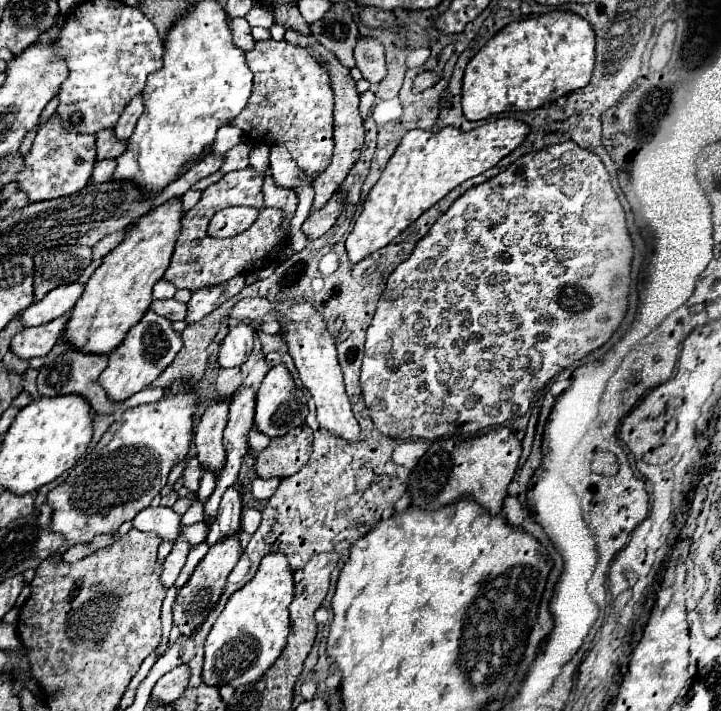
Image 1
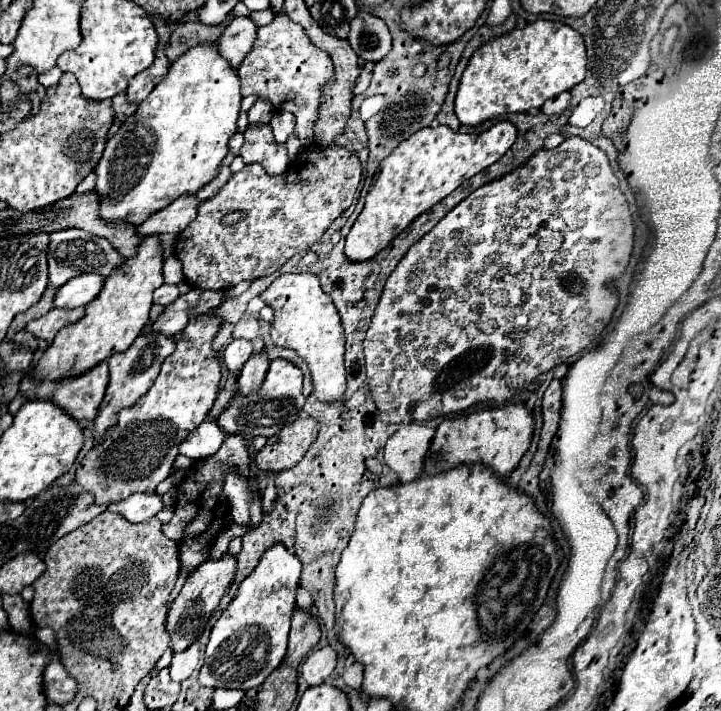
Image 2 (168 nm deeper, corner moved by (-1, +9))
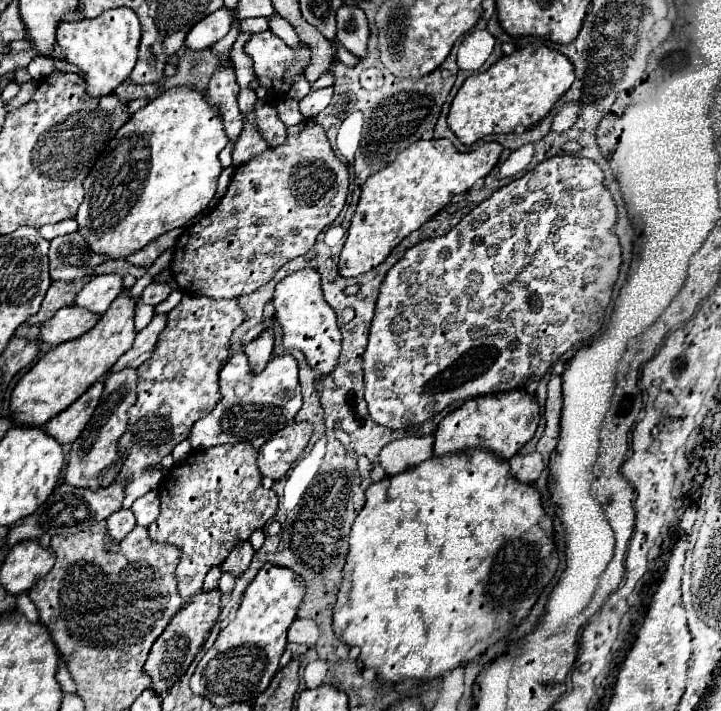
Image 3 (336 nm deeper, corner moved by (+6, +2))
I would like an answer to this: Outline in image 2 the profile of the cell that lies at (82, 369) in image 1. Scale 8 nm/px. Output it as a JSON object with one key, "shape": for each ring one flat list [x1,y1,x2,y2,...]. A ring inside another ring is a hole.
{"shape":[[101,361,83,375,57,381,51,401,67,409,67,413,71,413,71,417,75,417,77,421,93,421,105,397,107,379,107,361]]}

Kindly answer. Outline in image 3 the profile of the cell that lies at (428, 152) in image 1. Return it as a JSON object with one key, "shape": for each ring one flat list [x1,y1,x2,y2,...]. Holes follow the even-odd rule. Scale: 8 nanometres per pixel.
{"shape":[[418,140,398,154,384,170,372,174,360,194,356,214,350,222,348,238,338,260,338,272,346,278,360,276,386,260,386,256,426,220,436,216,444,206,452,204,472,184,490,174,498,164,502,146,488,142,472,152,458,152,448,140]]}

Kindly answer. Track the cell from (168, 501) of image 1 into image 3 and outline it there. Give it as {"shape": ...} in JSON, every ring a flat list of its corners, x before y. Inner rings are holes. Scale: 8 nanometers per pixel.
{"shape":[[246,540,246,542,240,542,240,544,230,552,230,556,226,558,226,562,224,562,220,568,222,568,222,572,230,572,230,574,234,574,234,576,238,578,238,576,242,576,242,572,246,572,246,568,250,566,252,556,254,556,254,550,252,550,250,542,248,542,248,540]]}

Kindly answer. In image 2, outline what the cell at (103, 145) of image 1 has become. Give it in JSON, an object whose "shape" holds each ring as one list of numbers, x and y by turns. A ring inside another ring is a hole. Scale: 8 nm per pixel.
{"shape":[[119,93,117,97,111,99,113,103,113,113,115,113,115,121,117,123,123,123,125,119,129,119,133,113,135,113,135,105,129,105,127,99,125,99,125,93]]}

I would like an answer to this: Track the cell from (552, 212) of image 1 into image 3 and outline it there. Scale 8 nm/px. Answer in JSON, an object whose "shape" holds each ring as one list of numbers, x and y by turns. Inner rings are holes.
{"shape":[[554,156,538,164,534,170,526,172,522,178,512,180,508,186,496,190,478,208,474,208,462,224,454,226,448,234,438,238,428,238,410,248,386,274,380,296,376,304,376,314,370,326,370,340,364,352,364,396,368,412,376,424,386,428,408,428,426,422,428,418,442,412,452,402,464,402,468,398,486,396,492,392,508,392,524,388,530,382,538,382,550,366,576,342,594,336,604,322,604,312,612,298,612,288,618,278,622,264,620,242,614,234,616,224,616,204,604,186,604,174,596,162,580,156]]}

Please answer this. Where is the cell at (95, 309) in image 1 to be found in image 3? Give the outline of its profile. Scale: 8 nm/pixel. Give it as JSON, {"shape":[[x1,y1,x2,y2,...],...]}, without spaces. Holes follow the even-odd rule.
{"shape":[[124,292,110,304,90,332,46,352,38,364,34,364,28,374,18,380,12,392,10,410,14,426,44,426,56,414,66,410,78,396,82,396,100,376,104,376,134,342,134,308,136,300]]}

